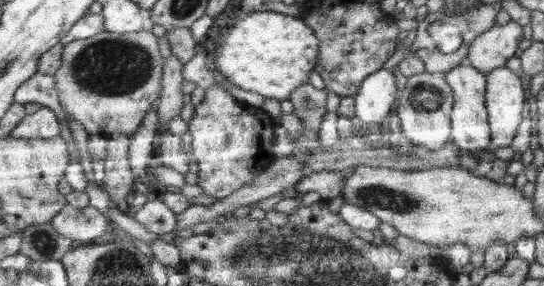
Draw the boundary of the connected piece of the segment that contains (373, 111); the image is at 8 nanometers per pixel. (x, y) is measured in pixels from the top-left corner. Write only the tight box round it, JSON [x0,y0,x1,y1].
[355,69,397,126]

